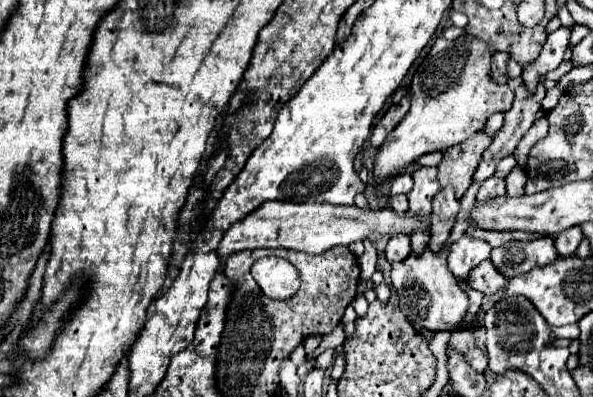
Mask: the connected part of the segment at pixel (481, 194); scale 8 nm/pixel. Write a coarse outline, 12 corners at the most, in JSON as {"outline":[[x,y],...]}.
{"outline":[[492,176],[482,182],[476,200],[506,194],[504,178]]}

